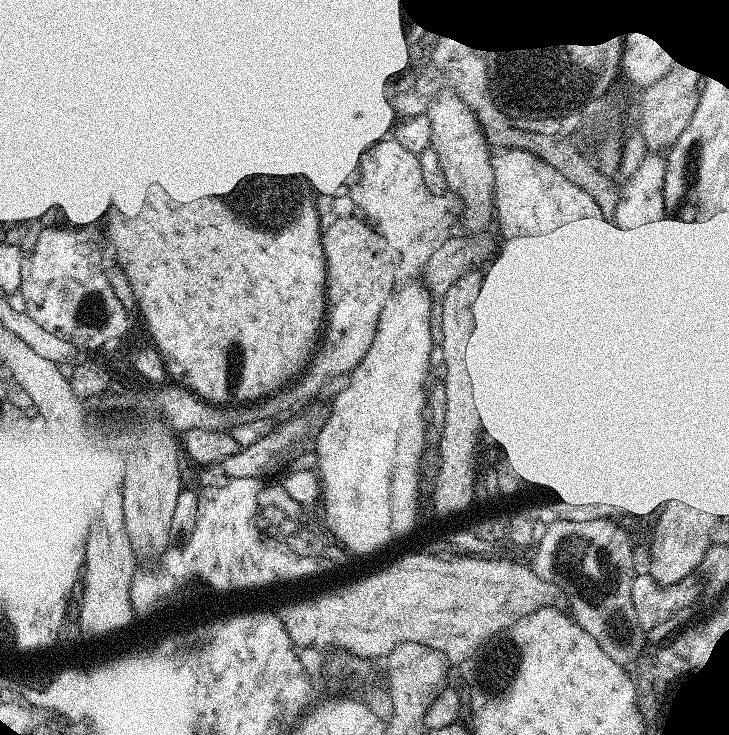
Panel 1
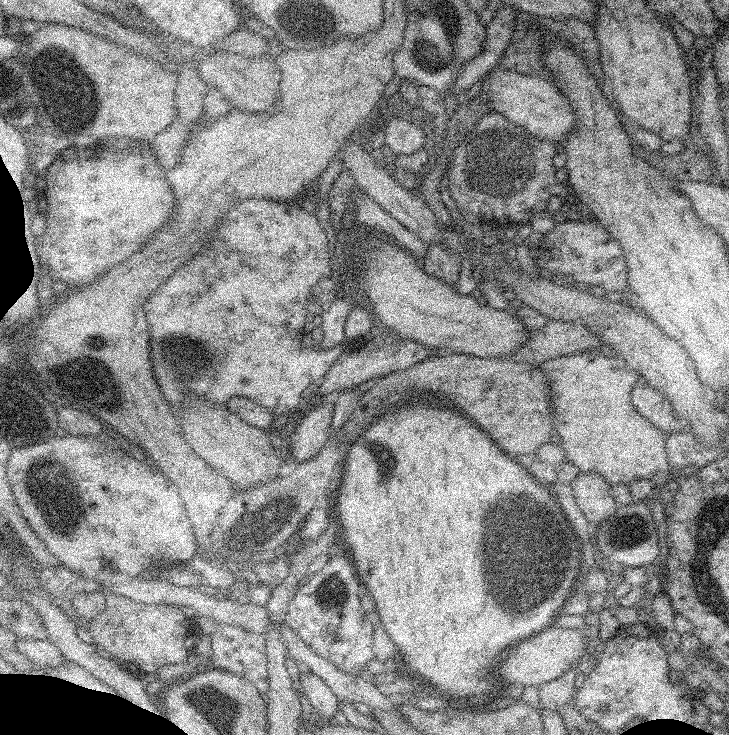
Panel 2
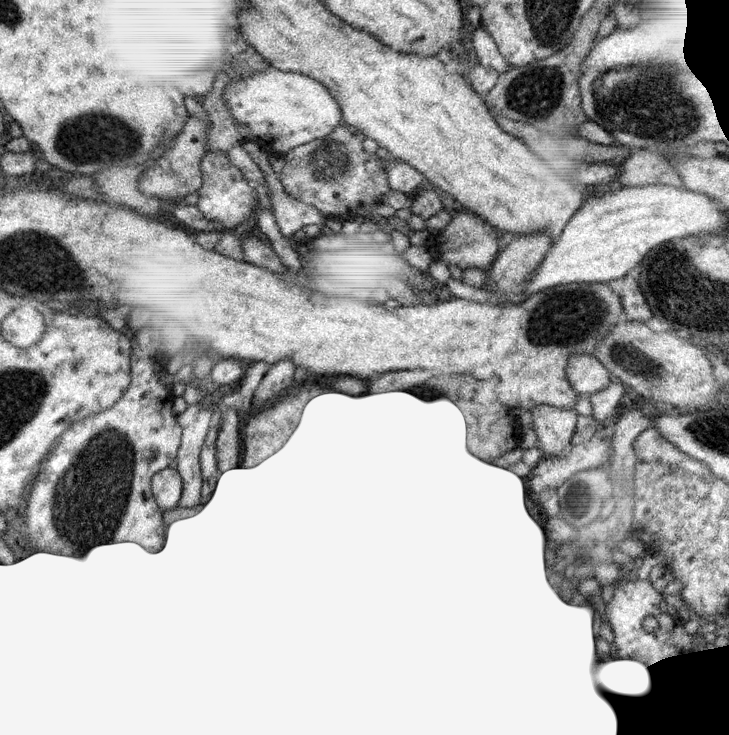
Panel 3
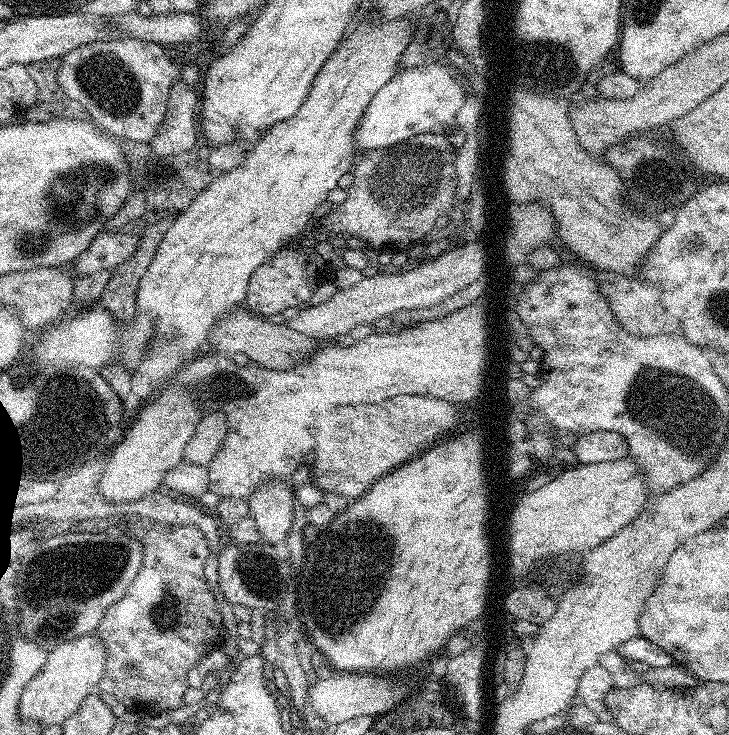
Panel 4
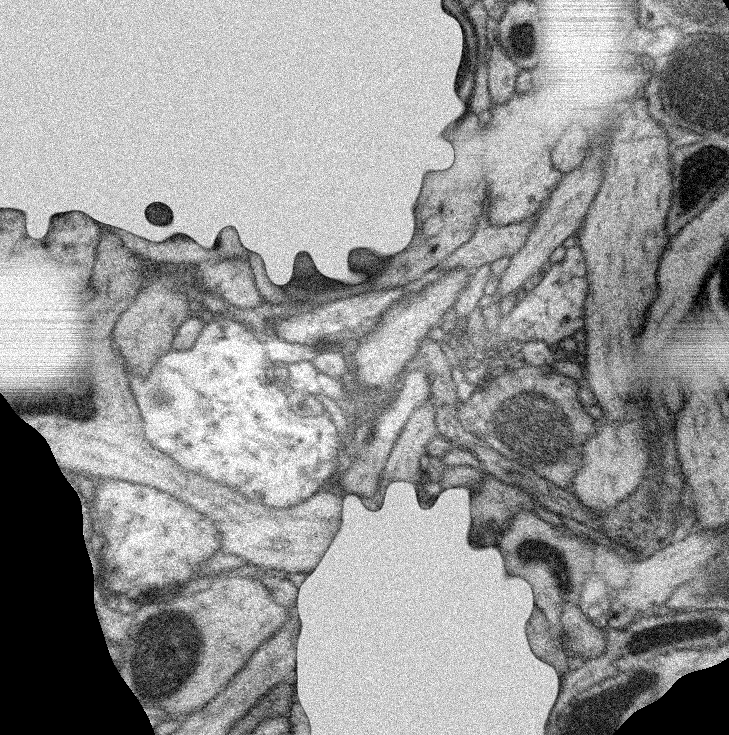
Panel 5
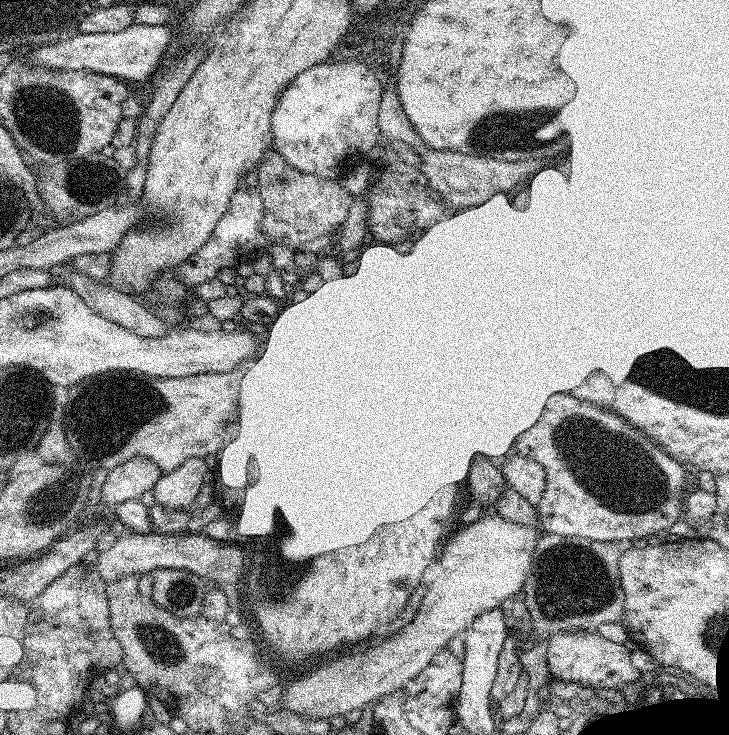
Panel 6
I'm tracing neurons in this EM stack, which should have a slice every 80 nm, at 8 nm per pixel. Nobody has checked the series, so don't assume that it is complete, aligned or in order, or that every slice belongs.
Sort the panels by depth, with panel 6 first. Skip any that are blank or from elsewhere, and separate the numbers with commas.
6, 3, 4, 1, 2, 5

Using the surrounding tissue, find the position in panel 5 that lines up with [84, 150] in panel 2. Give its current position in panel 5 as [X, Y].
[161, 599]

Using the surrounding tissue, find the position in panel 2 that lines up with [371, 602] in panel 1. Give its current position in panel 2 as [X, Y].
[268, 152]

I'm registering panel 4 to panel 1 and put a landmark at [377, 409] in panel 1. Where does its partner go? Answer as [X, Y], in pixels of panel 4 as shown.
[453, 363]

